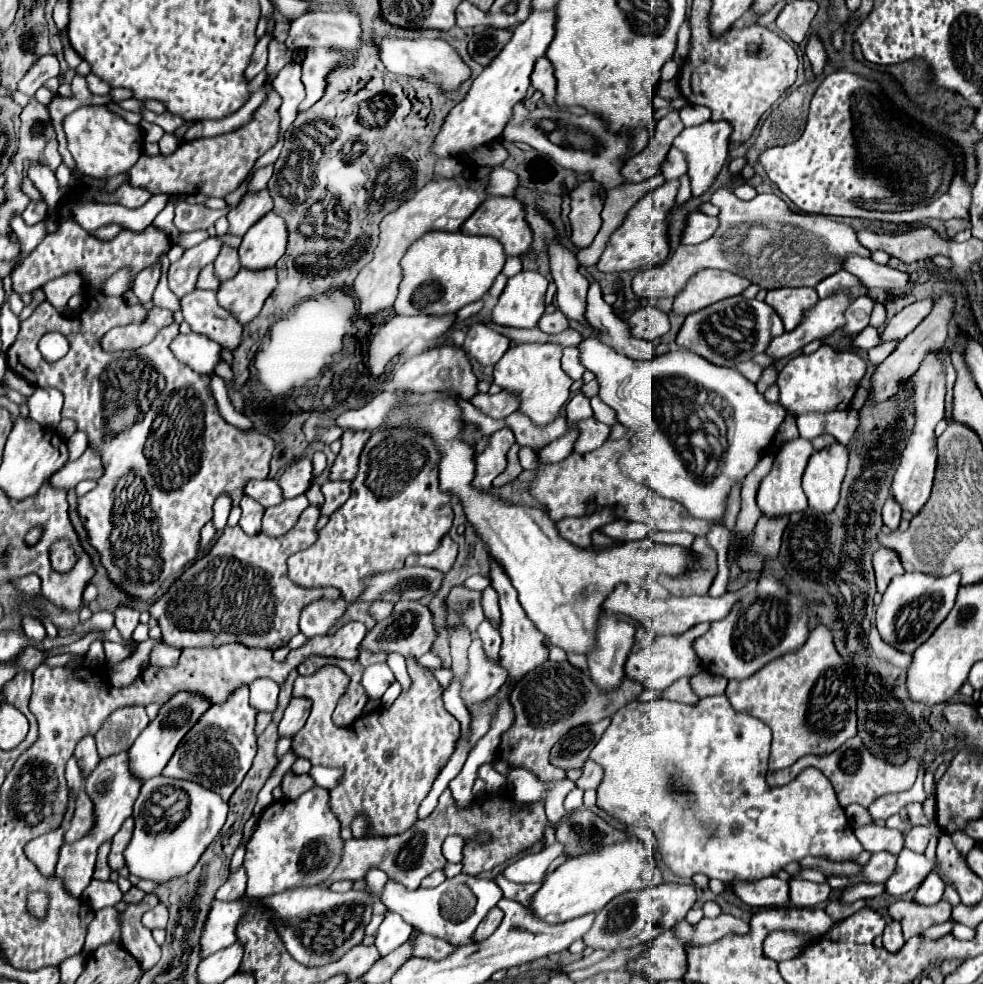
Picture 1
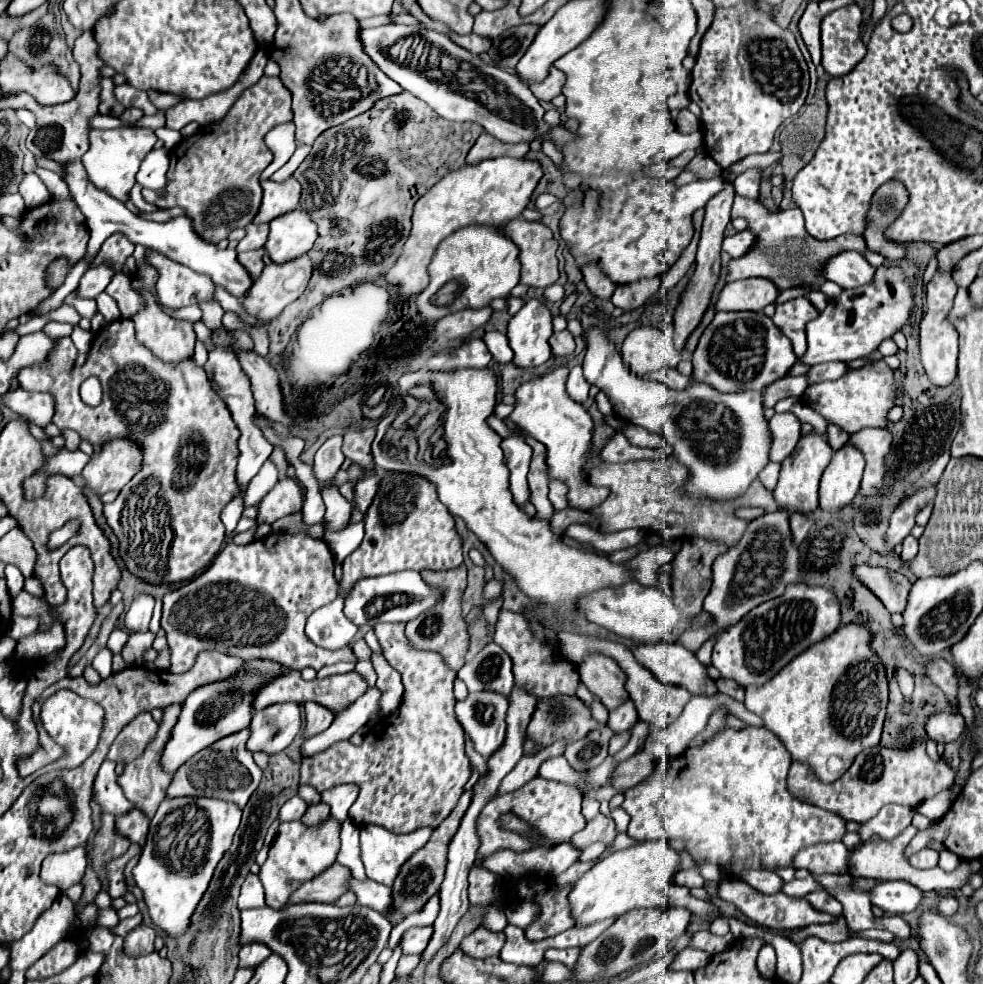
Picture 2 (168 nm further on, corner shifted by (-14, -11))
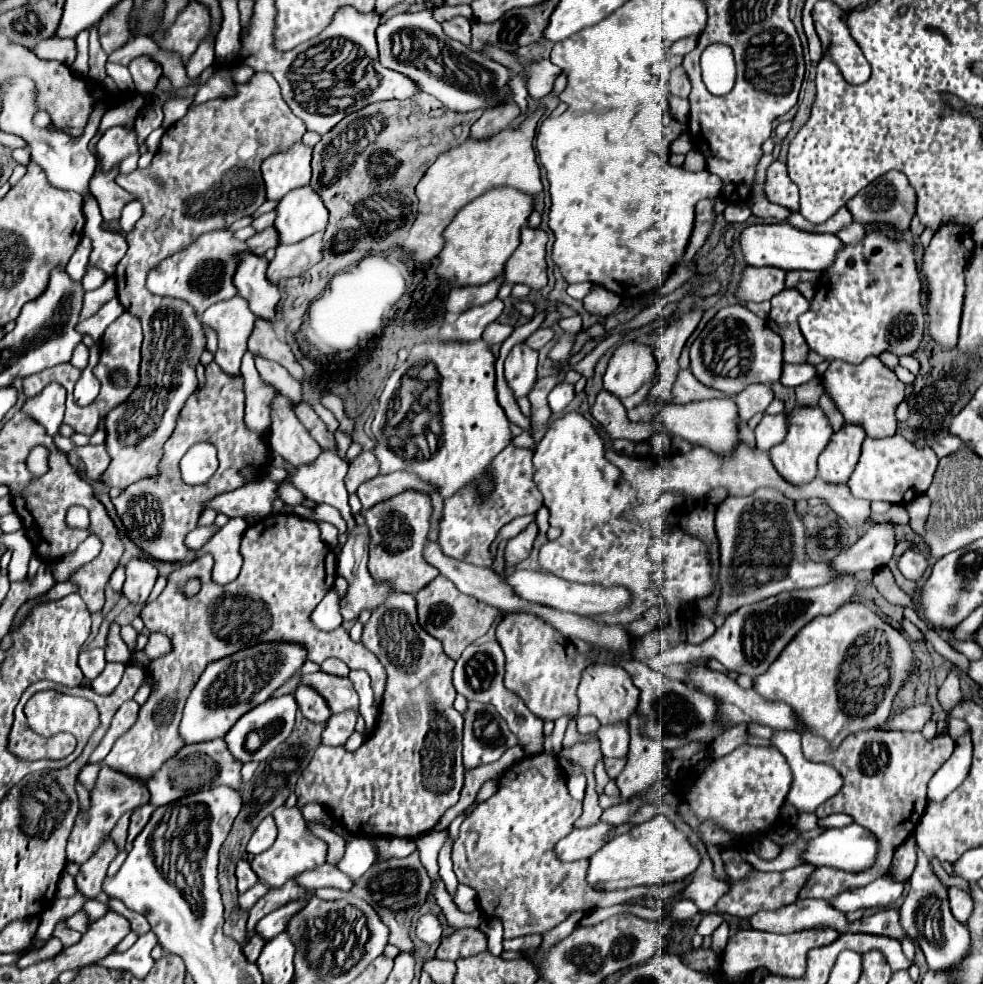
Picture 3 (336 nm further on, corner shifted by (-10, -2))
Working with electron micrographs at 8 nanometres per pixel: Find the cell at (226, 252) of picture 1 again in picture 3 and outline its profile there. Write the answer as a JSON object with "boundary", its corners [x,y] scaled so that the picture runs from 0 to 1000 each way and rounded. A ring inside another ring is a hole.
{"boundary":[[[274,231],[274,233],[270,233],[270,235],[266,235],[266,237],[257,239],[257,241],[253,241],[249,247],[251,247],[251,251],[253,251],[255,257],[268,261],[272,253],[282,251],[282,247],[284,247],[282,245],[282,235],[280,235],[280,231]]]}

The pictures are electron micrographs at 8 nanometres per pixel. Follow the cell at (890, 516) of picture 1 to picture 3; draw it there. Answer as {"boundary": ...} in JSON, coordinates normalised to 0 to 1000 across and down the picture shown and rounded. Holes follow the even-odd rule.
{"boundary":[[[923,558],[923,560],[915,566],[913,576],[915,576],[915,580],[917,580],[923,588],[933,590],[933,588],[939,584],[941,576],[943,576],[943,568],[941,568],[941,564],[931,564],[929,558]]]}

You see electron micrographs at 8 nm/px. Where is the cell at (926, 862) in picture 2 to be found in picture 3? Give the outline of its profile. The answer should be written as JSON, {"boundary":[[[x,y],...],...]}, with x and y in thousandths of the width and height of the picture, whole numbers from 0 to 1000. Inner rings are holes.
{"boundary":[[[927,847],[923,855],[908,869],[906,889],[913,895],[923,895],[927,891],[927,885],[931,883],[931,873],[933,873],[933,857],[931,857],[931,847]]]}

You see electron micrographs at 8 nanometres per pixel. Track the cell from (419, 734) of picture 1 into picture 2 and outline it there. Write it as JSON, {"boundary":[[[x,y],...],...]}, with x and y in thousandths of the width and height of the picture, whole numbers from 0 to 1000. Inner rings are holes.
{"boundary":[[[386,634],[381,638],[381,646],[392,663],[392,671],[408,685],[410,689],[410,709],[406,720],[388,730],[384,736],[375,740],[367,758],[359,758],[357,754],[341,756],[333,764],[312,768],[306,776],[306,797],[318,799],[322,805],[345,799],[345,797],[363,797],[365,809],[361,817],[355,821],[355,831],[363,839],[390,839],[400,848],[416,848],[424,841],[436,839],[445,841],[465,819],[475,793],[479,791],[479,774],[473,766],[473,744],[463,728],[463,707],[461,707],[461,691],[465,687],[459,681],[451,667],[445,663],[432,663],[418,657],[412,646],[412,634]]]}

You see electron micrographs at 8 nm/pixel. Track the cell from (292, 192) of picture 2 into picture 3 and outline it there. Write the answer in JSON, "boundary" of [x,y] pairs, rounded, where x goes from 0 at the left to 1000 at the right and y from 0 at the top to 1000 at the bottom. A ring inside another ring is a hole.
{"boundary":[[[300,145],[294,153],[276,158],[266,168],[270,196],[274,204],[284,204],[298,192],[314,188],[316,182],[316,151]]]}

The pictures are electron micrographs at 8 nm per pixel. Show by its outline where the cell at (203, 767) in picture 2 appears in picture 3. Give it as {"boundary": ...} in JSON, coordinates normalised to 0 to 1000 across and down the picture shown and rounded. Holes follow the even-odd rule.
{"boundary":[[[217,751],[209,755],[198,755],[198,757],[188,757],[178,769],[168,773],[168,777],[152,792],[150,800],[154,806],[154,816],[158,820],[174,816],[184,812],[186,808],[194,808],[198,804],[231,798],[239,800],[239,804],[245,802],[247,790],[245,790],[245,779],[247,775],[239,775],[239,769],[235,763],[231,763],[229,751]]]}

